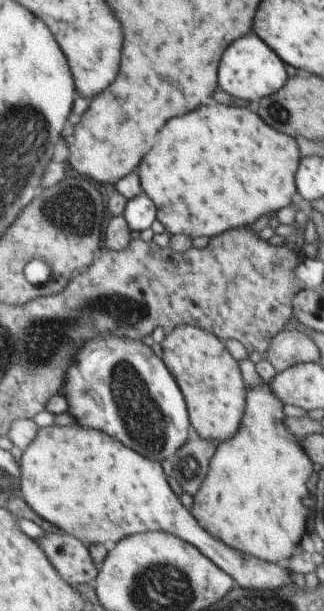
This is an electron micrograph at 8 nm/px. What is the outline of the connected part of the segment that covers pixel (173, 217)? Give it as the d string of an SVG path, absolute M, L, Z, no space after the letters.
M212 104L172 118L168 122L168 134L176 140L172 142L172 150L176 148L180 152L178 156L166 156L166 126L160 130L156 144L142 158L137 173L143 192L156 205L157 219L164 225L165 232L213 238L294 203L298 195L296 171L302 157L296 140L266 126L266 122L248 108L254 110L242 105L238 108Z

